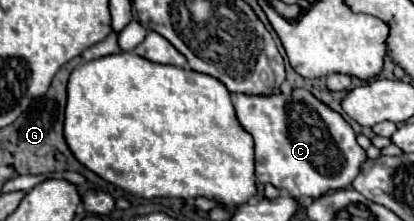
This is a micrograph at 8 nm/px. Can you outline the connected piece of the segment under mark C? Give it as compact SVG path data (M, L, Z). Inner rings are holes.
M298 87L290 95L232 95L240 127L252 135L256 151L256 181L272 183L296 199L320 197L324 193L348 187L366 159L356 143L356 133L348 121L316 99L310 91Z

